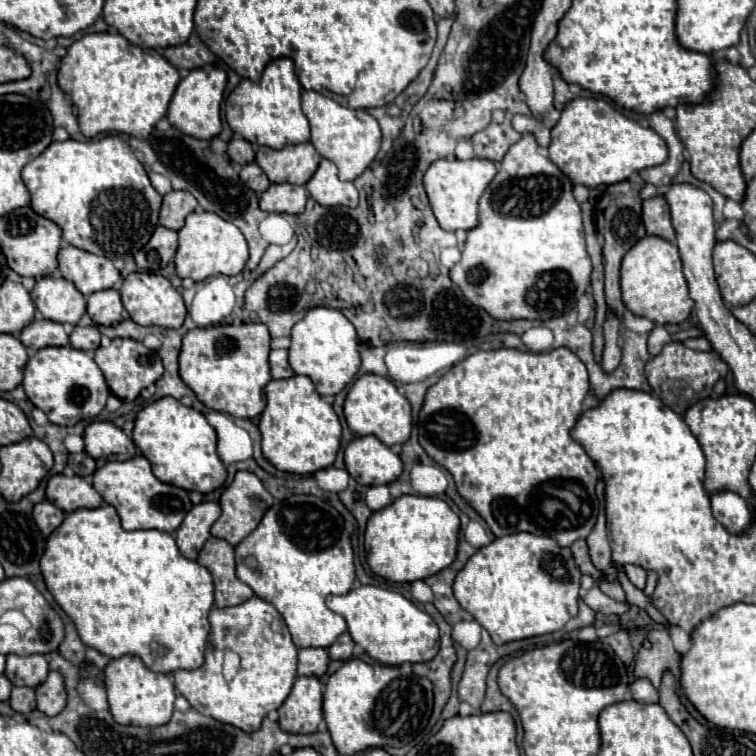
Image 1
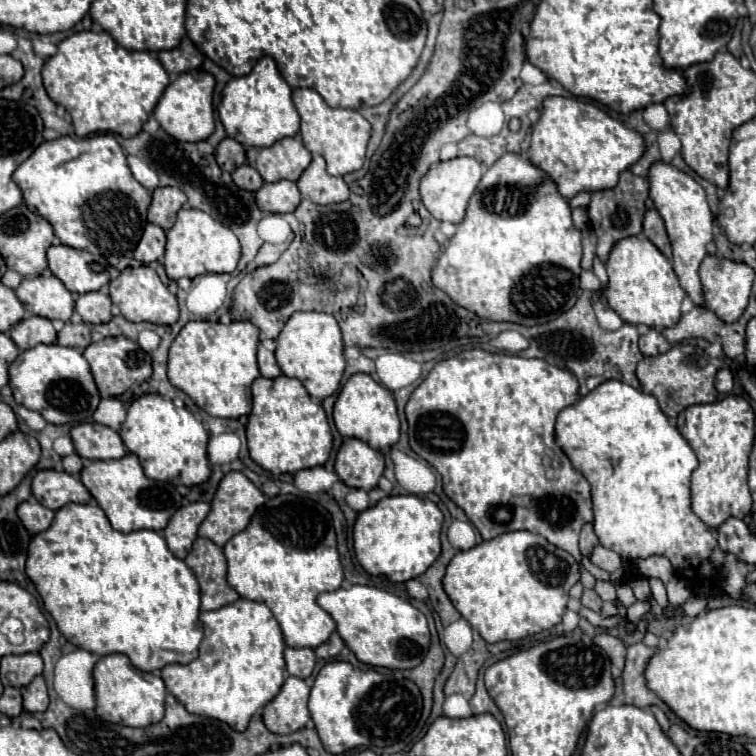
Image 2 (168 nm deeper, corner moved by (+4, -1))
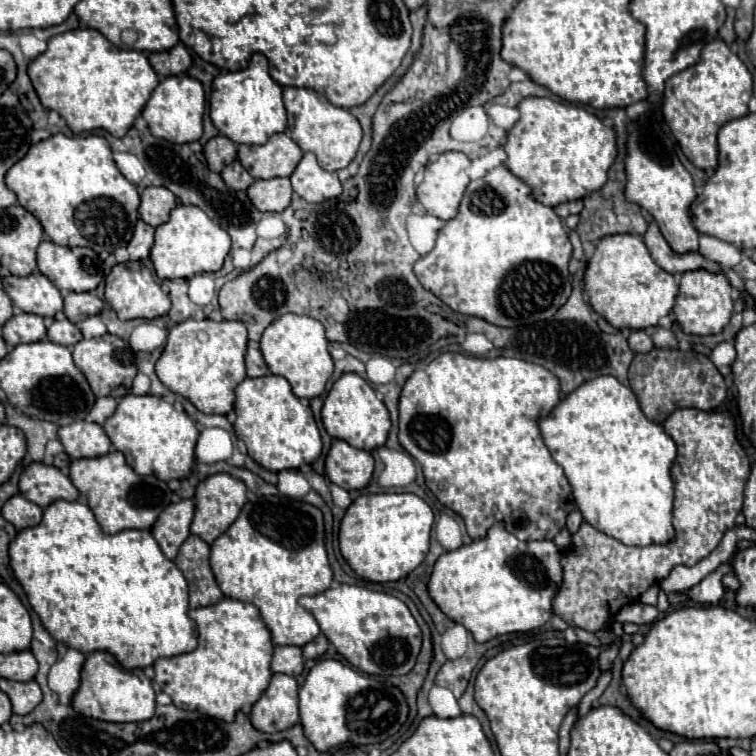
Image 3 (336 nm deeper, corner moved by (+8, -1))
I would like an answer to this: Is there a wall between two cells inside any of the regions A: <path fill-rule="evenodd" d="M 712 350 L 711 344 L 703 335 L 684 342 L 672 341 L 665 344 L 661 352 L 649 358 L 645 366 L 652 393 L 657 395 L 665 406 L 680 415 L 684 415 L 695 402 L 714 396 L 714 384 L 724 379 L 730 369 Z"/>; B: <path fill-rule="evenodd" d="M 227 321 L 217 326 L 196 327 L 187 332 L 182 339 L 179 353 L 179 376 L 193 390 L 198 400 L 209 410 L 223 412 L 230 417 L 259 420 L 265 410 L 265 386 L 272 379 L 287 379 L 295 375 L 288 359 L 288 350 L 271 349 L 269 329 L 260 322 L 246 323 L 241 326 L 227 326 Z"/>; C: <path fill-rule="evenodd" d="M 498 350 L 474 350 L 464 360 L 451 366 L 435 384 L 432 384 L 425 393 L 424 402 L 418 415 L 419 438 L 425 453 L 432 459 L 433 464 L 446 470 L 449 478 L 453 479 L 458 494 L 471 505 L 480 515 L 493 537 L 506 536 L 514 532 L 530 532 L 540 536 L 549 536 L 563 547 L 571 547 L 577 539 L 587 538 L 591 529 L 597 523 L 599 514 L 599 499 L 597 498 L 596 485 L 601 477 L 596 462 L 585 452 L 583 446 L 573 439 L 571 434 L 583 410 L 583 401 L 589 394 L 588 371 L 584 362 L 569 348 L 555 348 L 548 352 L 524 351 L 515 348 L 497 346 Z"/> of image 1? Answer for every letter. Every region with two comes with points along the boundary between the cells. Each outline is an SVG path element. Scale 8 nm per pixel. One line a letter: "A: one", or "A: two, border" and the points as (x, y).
A: two, border (682, 342), (692, 349), (712, 352)
B: two, border (271, 349), (268, 355), (268, 363), (272, 378)
C: one

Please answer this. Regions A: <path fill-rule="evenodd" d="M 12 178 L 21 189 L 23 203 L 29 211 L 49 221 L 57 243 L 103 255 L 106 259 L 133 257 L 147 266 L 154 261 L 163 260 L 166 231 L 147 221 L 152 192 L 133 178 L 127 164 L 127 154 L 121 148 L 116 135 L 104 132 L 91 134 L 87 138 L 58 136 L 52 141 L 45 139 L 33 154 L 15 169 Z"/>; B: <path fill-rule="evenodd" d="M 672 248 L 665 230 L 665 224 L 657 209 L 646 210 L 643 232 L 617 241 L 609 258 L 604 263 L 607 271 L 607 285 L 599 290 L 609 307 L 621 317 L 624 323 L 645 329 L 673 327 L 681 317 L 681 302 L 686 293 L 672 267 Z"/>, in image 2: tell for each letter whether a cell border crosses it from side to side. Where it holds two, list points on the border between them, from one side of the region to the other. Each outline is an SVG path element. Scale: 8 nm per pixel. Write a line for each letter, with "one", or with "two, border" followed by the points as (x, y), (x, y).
A: two, border (147, 222), (139, 239), (132, 256)
B: two, border (642, 234), (656, 247), (670, 261)

